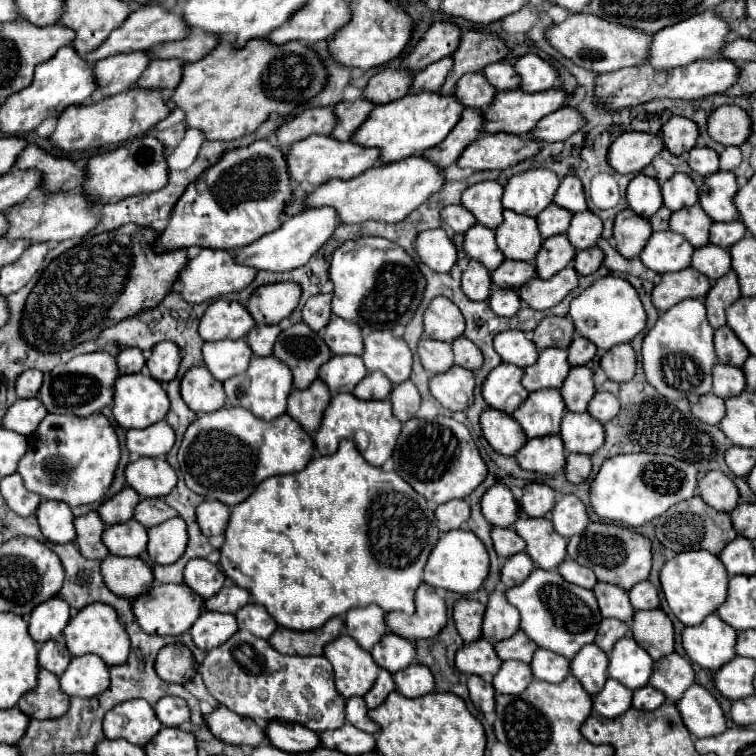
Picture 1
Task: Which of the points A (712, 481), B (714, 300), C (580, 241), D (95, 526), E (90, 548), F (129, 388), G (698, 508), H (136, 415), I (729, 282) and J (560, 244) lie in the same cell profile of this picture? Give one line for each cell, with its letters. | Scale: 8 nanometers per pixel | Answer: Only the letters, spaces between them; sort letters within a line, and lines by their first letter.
A
B I
C
D E
F H
G
J

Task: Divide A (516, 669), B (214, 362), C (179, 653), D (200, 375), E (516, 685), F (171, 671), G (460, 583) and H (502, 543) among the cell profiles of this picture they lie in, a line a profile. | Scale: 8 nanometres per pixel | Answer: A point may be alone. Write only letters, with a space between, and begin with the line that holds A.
A E
B
C F
D
G
H

